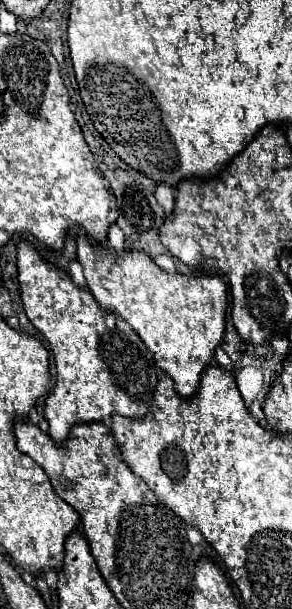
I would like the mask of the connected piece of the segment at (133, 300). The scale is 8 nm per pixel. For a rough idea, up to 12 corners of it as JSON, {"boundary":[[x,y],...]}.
{"boundary":[[77,238],[87,288],[189,398],[225,334],[219,274]]}

